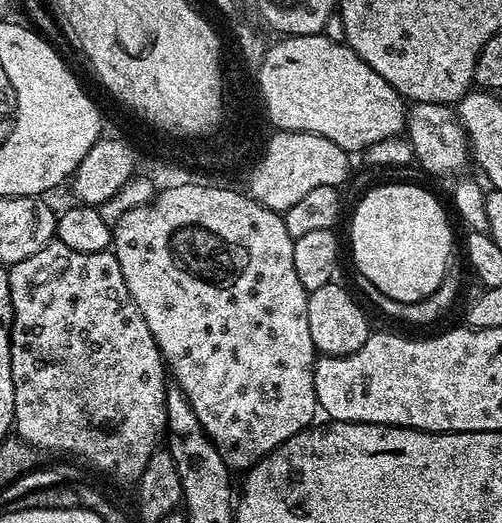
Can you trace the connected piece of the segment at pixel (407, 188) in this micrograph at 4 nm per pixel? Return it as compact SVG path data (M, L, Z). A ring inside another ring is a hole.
M378 185L375 189L370 189L358 201L358 206L354 209L354 214L350 217L350 249L354 252L354 265L366 276L366 285L375 285L380 292L400 303L416 303L425 297L430 297L440 287L440 283L446 274L446 268L452 263L450 248L454 245L454 237L450 234L450 221L446 218L446 213L442 210L442 205L426 189L421 189L418 185Z

